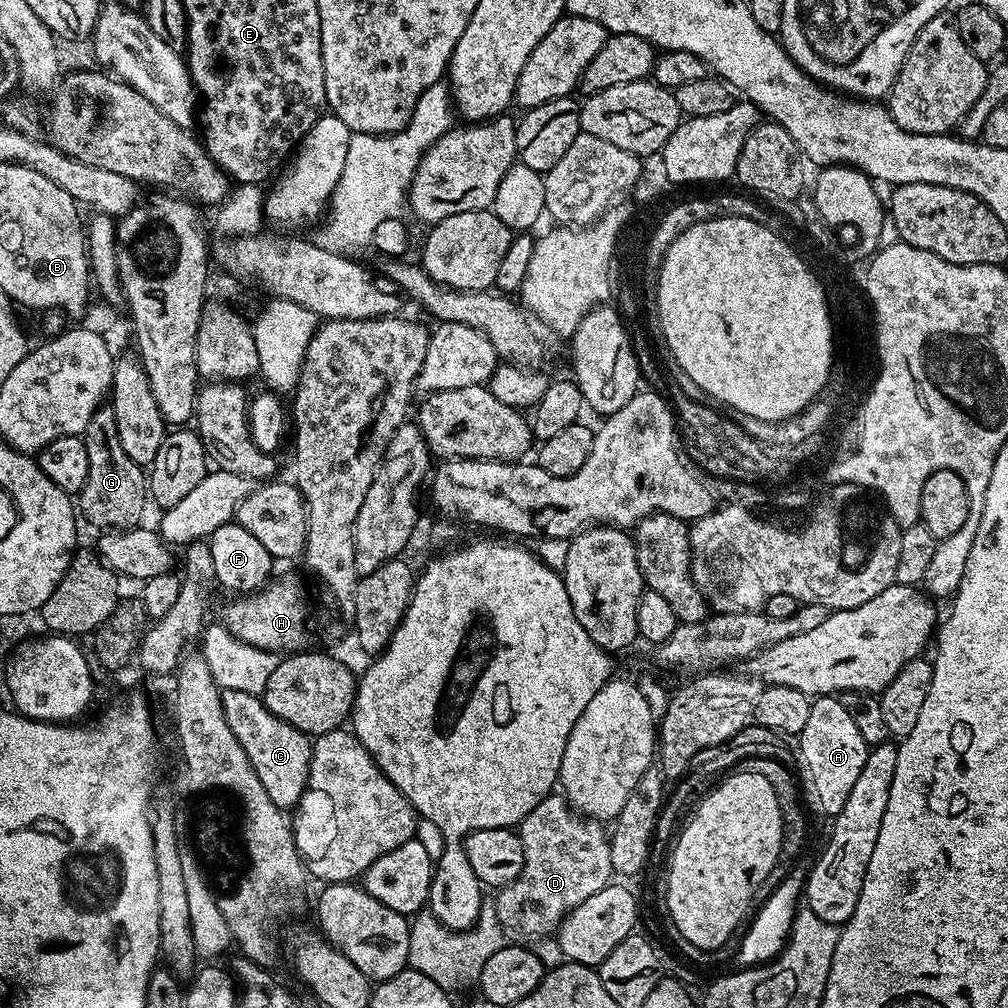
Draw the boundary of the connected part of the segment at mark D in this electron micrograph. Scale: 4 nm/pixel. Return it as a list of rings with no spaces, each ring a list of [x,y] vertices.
[[[563,795],[547,796],[518,825],[520,842],[524,851],[522,874],[514,878],[514,882],[504,885],[495,893],[494,907],[496,917],[505,933],[527,938],[548,938],[557,931],[560,921],[577,908],[590,894],[598,894],[598,890],[607,888],[614,873],[610,862],[610,836],[601,821],[580,815]]]

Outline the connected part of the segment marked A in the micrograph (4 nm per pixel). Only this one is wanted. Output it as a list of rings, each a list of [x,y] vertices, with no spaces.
[[[835,695],[817,696],[812,700],[798,743],[800,760],[808,771],[816,804],[828,818],[835,818],[842,806],[846,806],[846,798],[850,798],[850,790],[854,790],[854,781],[858,779],[858,774],[862,774],[862,766],[866,766],[870,746],[862,738],[854,718],[850,718],[850,710],[846,710],[844,703]]]

